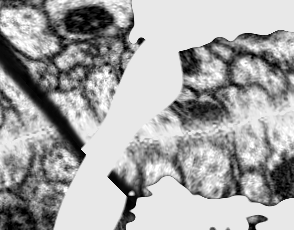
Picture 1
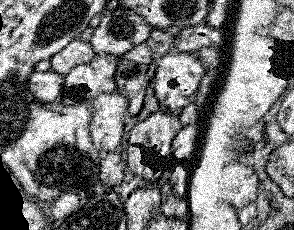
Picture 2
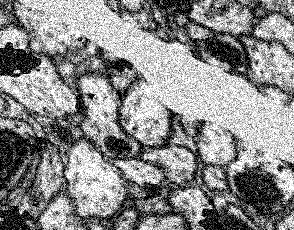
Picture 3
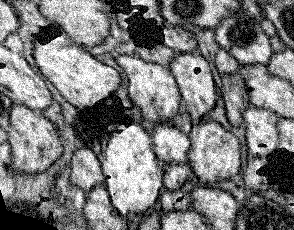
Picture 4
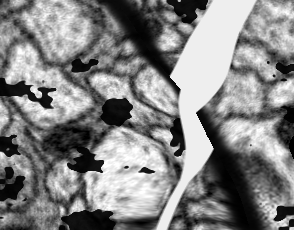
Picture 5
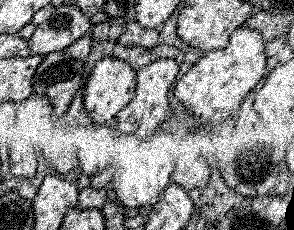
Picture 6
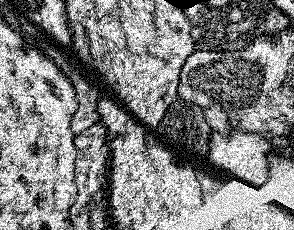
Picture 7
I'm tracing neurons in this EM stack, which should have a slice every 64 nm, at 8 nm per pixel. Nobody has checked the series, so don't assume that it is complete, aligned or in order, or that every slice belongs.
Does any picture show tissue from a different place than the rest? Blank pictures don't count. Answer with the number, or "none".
7

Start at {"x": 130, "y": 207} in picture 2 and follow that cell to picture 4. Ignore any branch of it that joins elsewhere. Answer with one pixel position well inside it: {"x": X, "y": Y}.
{"x": 218, "y": 208}

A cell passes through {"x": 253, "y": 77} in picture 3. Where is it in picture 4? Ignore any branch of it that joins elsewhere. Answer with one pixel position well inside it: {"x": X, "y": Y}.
{"x": 268, "y": 91}

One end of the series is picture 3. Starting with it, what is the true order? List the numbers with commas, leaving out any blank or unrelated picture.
3, 6, 5, 1, 2, 4

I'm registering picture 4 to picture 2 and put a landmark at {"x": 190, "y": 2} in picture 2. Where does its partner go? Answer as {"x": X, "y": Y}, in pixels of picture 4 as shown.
{"x": 179, "y": 2}

